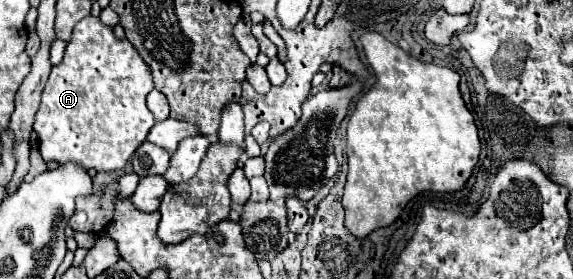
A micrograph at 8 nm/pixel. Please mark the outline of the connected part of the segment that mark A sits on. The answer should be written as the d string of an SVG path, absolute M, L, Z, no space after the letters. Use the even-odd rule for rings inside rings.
M83 18L67 44L63 62L53 66L51 76L45 84L41 106L35 116L33 130L39 134L39 152L45 162L79 162L83 168L93 168L97 172L121 170L133 152L145 142L149 128L153 128L155 118L149 112L145 98L153 90L153 76L149 64L139 56L139 52L129 44L129 40L117 40L113 28L103 26L99 18Z

